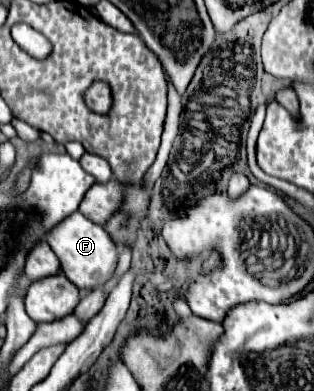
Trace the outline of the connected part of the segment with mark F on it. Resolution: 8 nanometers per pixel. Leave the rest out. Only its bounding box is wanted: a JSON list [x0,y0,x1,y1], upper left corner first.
[47,211,117,291]

